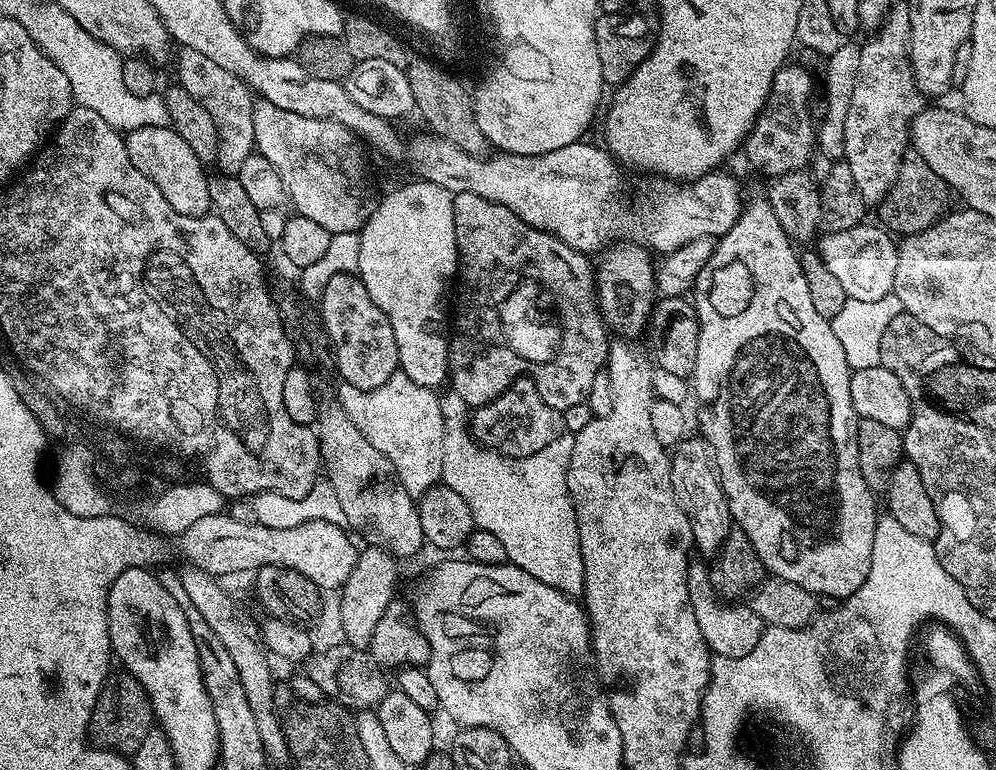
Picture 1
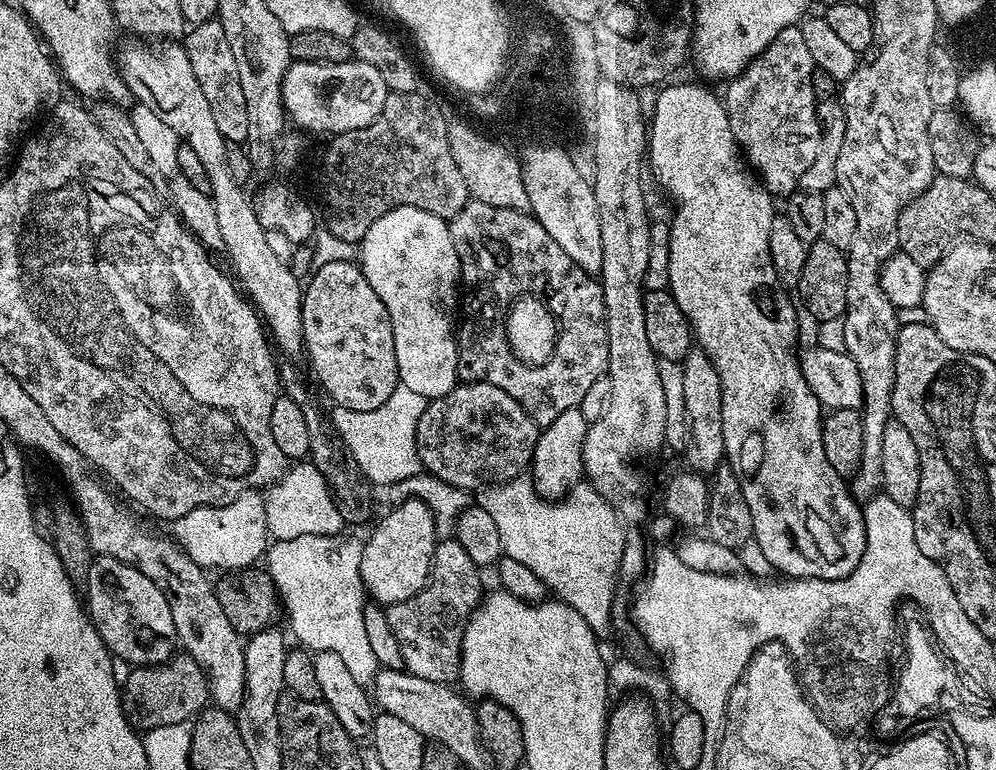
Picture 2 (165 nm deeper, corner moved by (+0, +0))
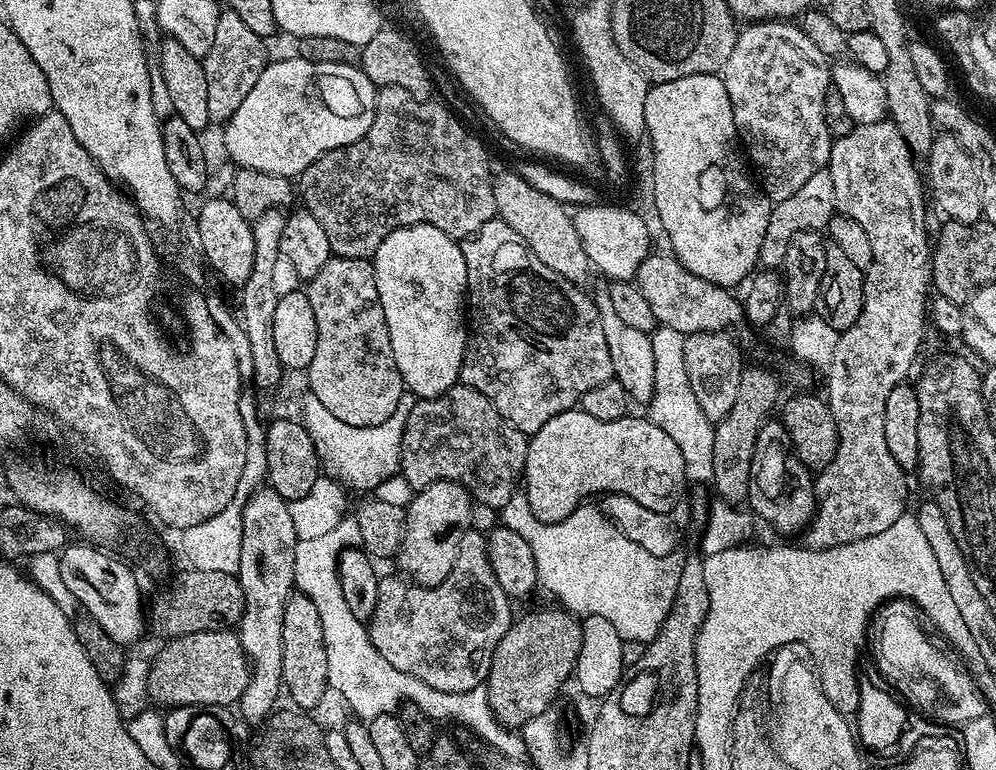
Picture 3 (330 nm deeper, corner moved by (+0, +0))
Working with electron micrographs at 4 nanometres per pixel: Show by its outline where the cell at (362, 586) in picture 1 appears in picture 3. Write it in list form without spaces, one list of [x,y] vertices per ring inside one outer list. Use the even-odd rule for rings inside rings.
[[[439,480],[430,486],[419,489],[407,501],[407,516],[404,522],[403,540],[400,543],[398,561],[400,560],[399,571],[413,584],[421,584],[423,588],[438,586],[452,573],[456,564],[456,555],[460,549],[460,539],[464,533],[469,531],[472,523],[473,498],[461,484],[455,484],[452,480]]]

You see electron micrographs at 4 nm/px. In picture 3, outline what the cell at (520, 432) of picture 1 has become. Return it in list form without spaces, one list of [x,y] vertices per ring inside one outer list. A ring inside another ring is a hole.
[[[458,382],[450,390],[446,390],[441,396],[436,396],[432,400],[417,399],[414,410],[410,410],[408,421],[406,422],[406,430],[402,434],[402,454],[400,455],[399,475],[404,476],[414,490],[430,486],[439,480],[452,480],[455,484],[461,484],[461,486],[471,494],[475,503],[485,504],[486,506],[492,506],[497,510],[500,510],[503,509],[506,502],[510,502],[512,496],[517,495],[518,485],[521,483],[524,475],[524,467],[526,466],[526,450],[528,449],[528,442],[529,437],[525,435],[525,433],[519,432],[509,420],[502,418],[502,414],[498,414],[498,410],[485,396],[478,394],[478,390],[474,390],[470,386]]]

